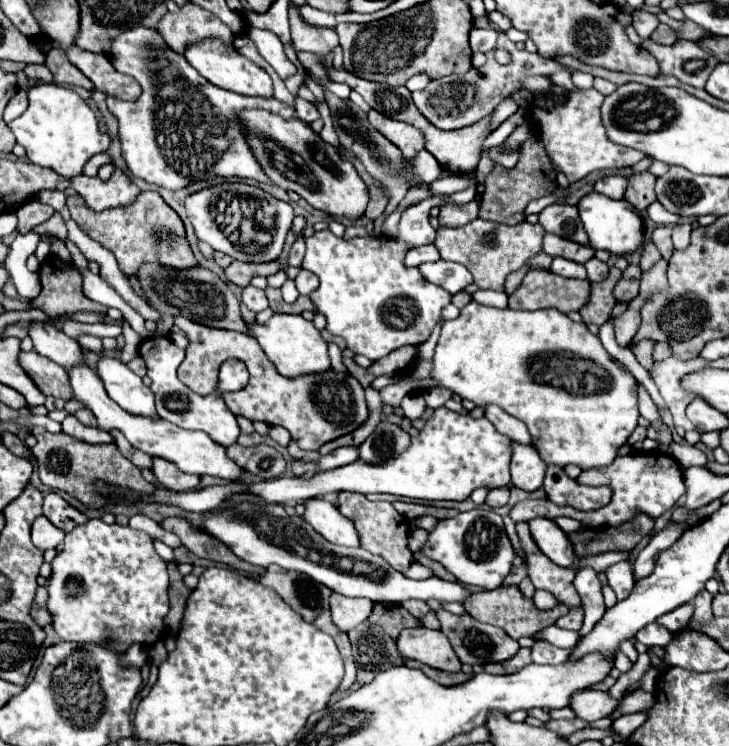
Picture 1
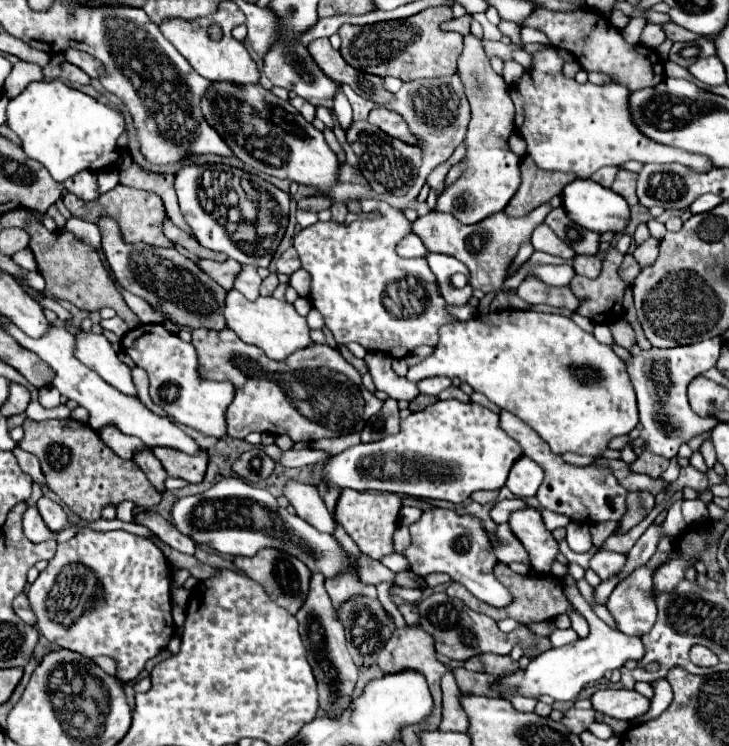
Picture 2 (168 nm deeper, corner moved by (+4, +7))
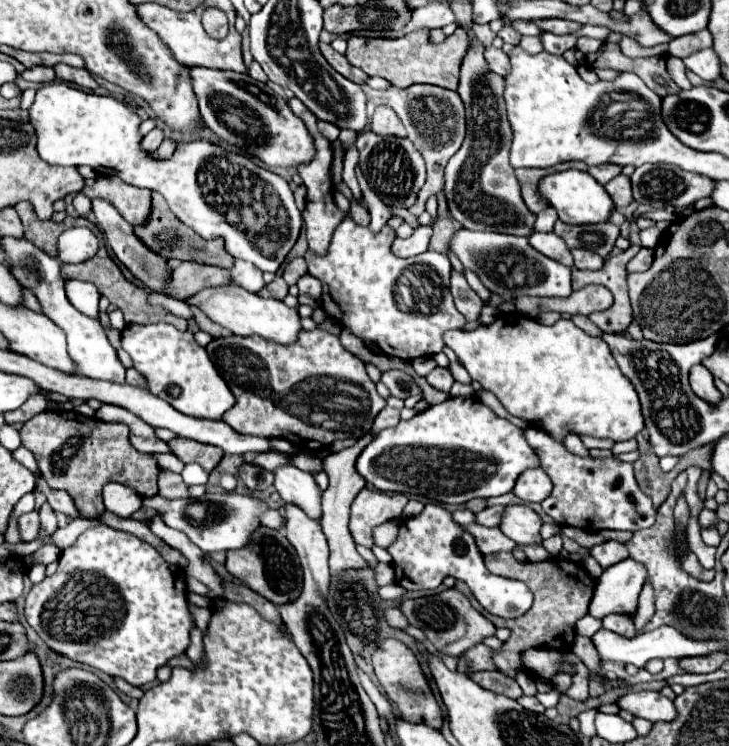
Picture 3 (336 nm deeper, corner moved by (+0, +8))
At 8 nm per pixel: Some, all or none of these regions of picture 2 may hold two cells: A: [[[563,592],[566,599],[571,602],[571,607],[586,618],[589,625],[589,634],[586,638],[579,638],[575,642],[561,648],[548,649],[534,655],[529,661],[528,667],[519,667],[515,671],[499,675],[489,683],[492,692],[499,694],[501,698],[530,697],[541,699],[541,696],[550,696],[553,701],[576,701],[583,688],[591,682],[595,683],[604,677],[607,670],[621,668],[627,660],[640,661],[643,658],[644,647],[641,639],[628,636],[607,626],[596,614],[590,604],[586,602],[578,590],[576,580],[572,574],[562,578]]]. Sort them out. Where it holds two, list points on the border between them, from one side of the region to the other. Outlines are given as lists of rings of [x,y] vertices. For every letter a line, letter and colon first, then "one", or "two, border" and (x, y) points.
A: one

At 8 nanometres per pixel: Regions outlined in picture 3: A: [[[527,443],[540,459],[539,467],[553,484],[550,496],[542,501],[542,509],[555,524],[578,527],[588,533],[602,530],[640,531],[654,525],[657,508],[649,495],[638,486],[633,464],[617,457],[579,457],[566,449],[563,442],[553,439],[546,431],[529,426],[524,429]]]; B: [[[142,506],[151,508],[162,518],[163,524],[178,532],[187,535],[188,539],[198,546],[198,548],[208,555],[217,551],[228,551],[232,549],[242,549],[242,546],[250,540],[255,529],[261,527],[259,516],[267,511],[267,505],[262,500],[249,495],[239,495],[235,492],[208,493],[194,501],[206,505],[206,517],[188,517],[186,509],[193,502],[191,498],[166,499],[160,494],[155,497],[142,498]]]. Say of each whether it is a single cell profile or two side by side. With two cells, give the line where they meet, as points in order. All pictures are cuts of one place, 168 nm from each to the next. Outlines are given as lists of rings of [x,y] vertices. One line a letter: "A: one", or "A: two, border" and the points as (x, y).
A: one
B: one

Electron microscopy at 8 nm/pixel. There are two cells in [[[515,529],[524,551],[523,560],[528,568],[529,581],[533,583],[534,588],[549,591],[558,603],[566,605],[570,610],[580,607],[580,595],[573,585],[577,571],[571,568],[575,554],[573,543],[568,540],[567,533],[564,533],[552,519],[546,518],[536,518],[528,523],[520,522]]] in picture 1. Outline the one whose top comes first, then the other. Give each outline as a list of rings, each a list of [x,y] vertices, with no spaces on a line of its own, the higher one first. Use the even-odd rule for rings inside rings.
[[[536,518],[528,522],[530,535],[538,549],[558,567],[571,568],[574,562],[573,543],[552,519]]]
[[[520,522],[515,529],[524,551],[523,560],[528,568],[529,581],[533,583],[534,588],[549,591],[558,603],[566,605],[570,610],[580,607],[580,595],[573,585],[577,571],[552,563],[534,543],[528,523]]]

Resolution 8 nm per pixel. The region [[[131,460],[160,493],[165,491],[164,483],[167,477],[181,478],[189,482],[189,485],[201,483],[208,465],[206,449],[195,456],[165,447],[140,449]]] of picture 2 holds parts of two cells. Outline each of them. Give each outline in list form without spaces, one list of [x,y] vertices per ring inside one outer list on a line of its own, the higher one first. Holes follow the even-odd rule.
[[[165,447],[151,448],[154,456],[160,460],[167,477],[181,478],[189,485],[201,483],[206,475],[208,465],[207,450],[201,450],[201,453],[190,456],[183,454],[178,450]]]
[[[140,449],[140,451],[136,451],[131,460],[146,474],[148,480],[152,482],[154,487],[160,490],[160,493],[165,491],[166,471],[164,471],[160,460],[152,453],[152,449]]]

